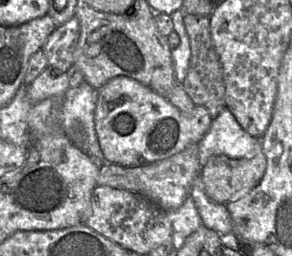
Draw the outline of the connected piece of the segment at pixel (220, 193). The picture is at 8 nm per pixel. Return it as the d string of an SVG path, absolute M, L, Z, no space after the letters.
M258 139L258 152L252 158L211 156L201 169L201 182L206 195L212 201L227 204L255 188L263 178L266 168L267 160L261 139Z

